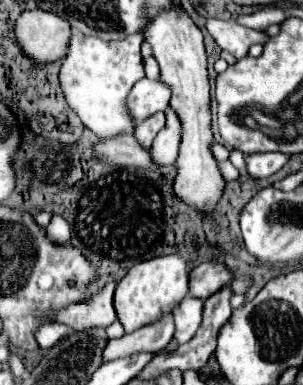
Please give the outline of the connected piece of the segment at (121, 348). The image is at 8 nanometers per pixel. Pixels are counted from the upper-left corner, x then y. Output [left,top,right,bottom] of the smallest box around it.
[103,316,173,362]

